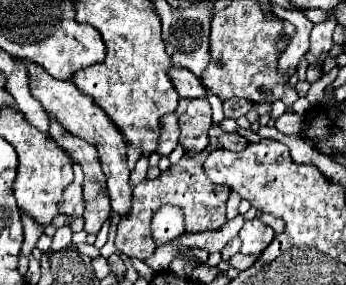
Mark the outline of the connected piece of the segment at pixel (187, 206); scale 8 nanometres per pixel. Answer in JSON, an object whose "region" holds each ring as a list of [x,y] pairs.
{"region":[[[211,127],[209,131],[209,141],[211,145],[197,153],[197,155],[185,155],[177,165],[169,167],[167,171],[163,171],[157,179],[149,181],[141,181],[135,189],[133,189],[133,209],[127,217],[123,217],[117,225],[117,237],[115,237],[115,245],[117,249],[127,255],[127,257],[137,257],[141,261],[149,259],[155,251],[155,243],[151,237],[151,217],[153,213],[165,205],[177,205],[181,207],[181,211],[185,213],[185,223],[187,223],[187,233],[199,233],[199,231],[207,231],[207,229],[219,229],[227,219],[225,219],[225,203],[227,197],[231,193],[231,189],[227,185],[215,185],[211,183],[211,179],[205,175],[203,171],[203,163],[207,159],[207,155],[213,149],[229,149],[229,151],[241,151],[247,145],[247,139],[241,137],[239,133],[225,133],[219,127]]]}

